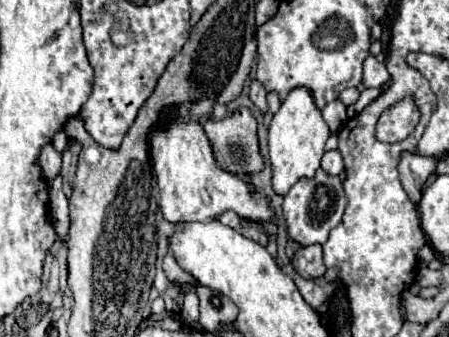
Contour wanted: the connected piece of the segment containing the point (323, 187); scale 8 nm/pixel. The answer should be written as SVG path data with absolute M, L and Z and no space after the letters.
M321 167L313 179L299 179L295 187L285 195L283 201L283 219L287 227L287 235L299 245L325 243L329 231L341 221L343 211L347 207L347 195L343 191L343 183L337 175L325 173Z

